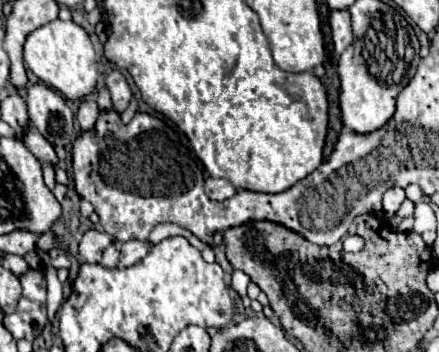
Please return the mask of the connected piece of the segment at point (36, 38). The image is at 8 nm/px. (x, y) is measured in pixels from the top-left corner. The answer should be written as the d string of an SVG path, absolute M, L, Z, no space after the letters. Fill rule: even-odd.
M55 19L31 31L23 45L23 59L25 59L25 65L39 77L39 81L53 87L67 99L83 99L91 95L99 79L97 59L95 59L95 51L89 41L89 35L75 21Z

